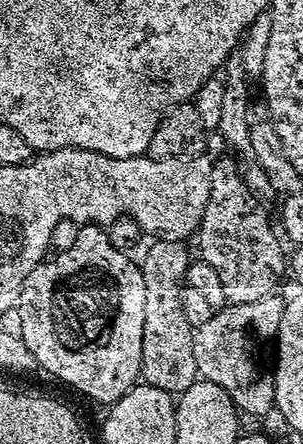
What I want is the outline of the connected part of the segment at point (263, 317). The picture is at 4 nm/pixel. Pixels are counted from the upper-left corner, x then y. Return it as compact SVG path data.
M279 293L267 294L262 300L254 300L254 304L238 304L237 306L228 304L217 309L212 315L212 319L202 328L194 331L194 364L196 373L205 382L218 384L230 396L230 400L235 404L237 411L248 414L263 416L270 412L276 405L276 371L274 369L274 343L278 324L282 320L285 299L279 298Z

